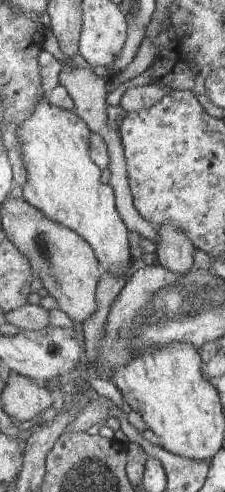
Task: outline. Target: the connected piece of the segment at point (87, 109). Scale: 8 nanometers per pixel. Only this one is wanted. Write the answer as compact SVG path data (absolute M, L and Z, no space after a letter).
M69 62L62 63L62 70L58 74L58 84L63 86L69 96L72 98L75 106L76 113L82 117L82 120L86 121L86 124L91 128L92 132L101 134L104 140L107 142L109 148L109 155L111 163L109 166L110 180L109 184L112 185L117 193L117 207L121 213L121 217L125 220L130 232L134 232L141 235L143 238L155 240L157 242L158 228L148 222L134 204L133 192L131 191L131 184L129 181L129 168L125 157L125 148L121 141L121 134L116 125L110 124L111 120L108 118L108 102L106 102L106 96L108 96L108 88L106 86L107 79L100 78L96 75L96 72L88 66L72 66Z

